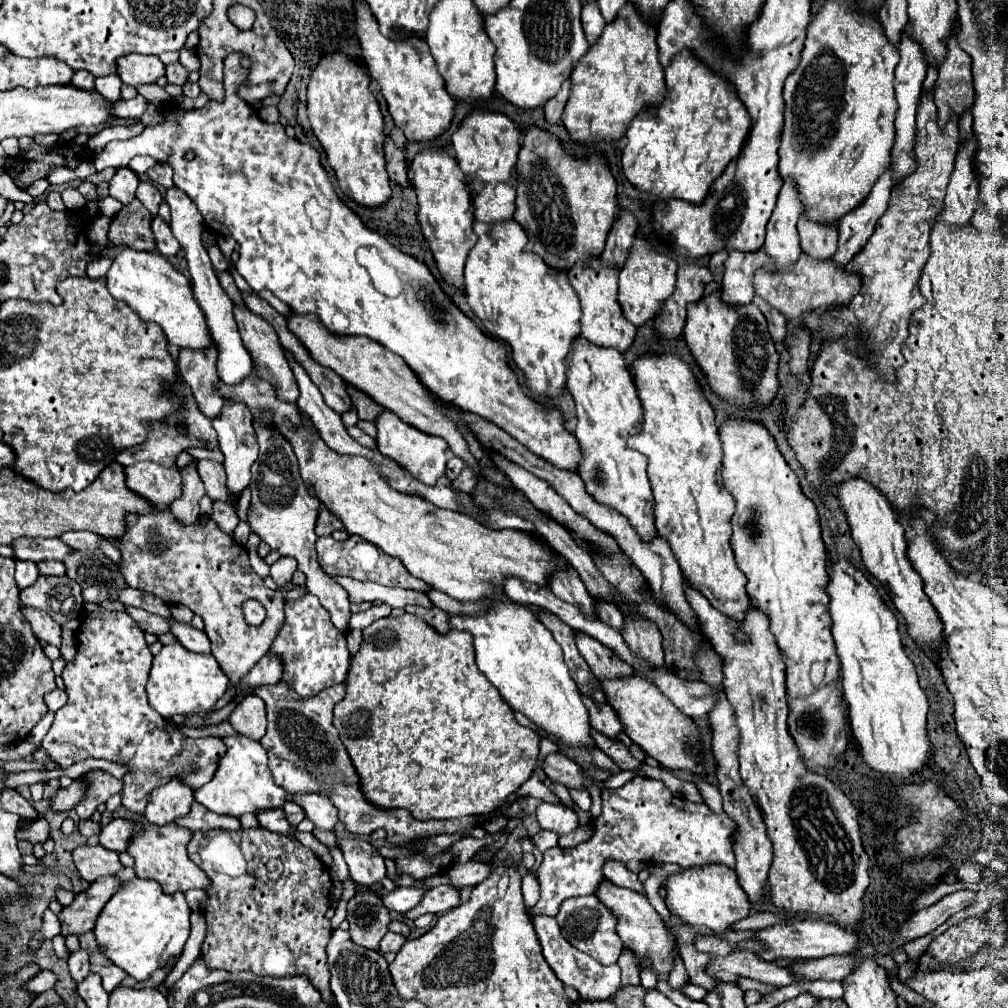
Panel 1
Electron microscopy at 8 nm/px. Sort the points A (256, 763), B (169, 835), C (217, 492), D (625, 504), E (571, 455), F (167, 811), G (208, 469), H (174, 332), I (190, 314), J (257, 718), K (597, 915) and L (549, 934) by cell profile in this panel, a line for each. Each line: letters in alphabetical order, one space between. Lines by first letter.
A
B
C G
D
E
F
H I
J
K
L

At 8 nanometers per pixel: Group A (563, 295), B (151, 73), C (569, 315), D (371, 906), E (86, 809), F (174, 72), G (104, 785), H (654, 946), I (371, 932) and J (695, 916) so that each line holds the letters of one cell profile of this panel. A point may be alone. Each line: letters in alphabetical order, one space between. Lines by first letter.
A C
B
D I
E G
F
H
J

